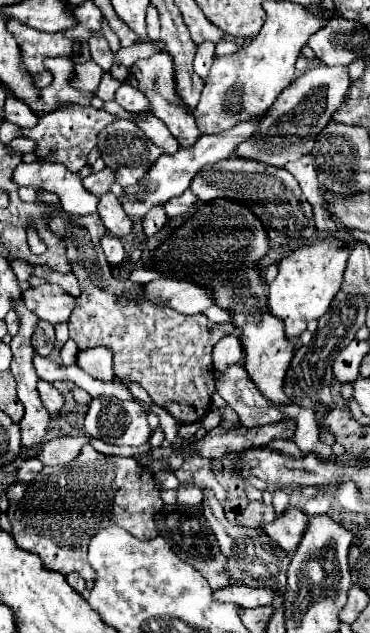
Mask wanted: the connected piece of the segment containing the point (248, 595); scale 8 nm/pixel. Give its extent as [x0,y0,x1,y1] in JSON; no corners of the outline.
[213,585,277,607]

